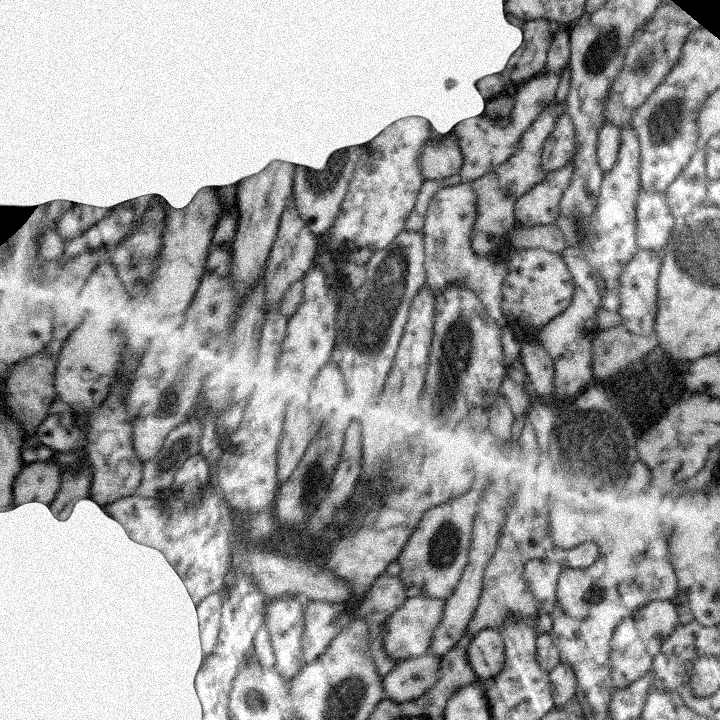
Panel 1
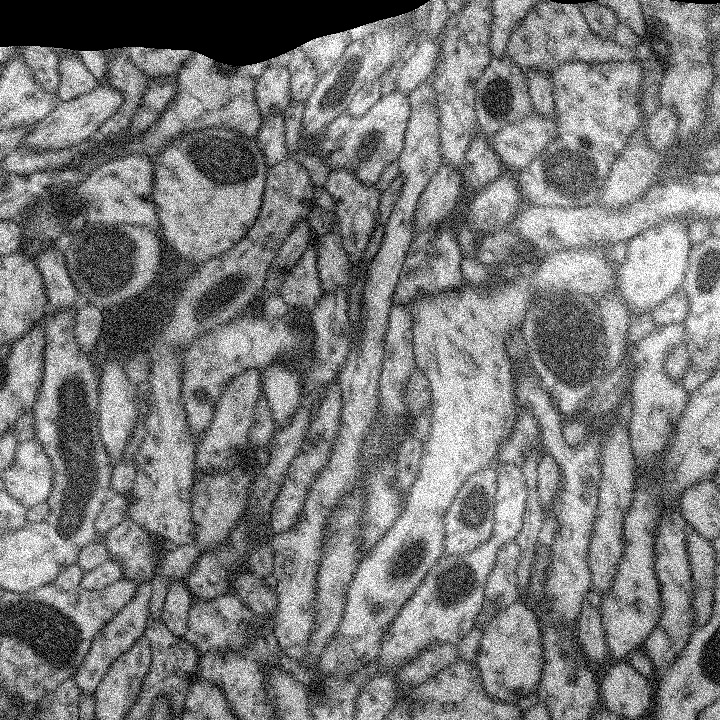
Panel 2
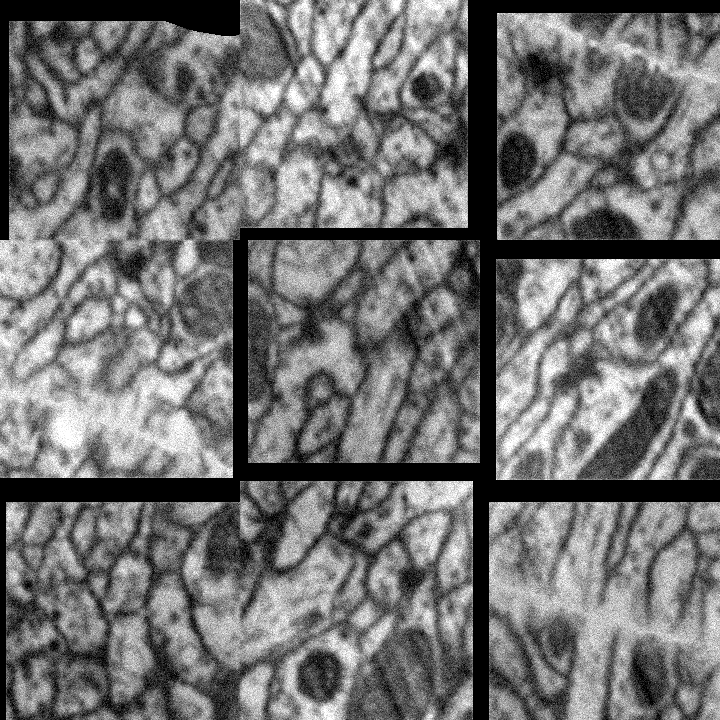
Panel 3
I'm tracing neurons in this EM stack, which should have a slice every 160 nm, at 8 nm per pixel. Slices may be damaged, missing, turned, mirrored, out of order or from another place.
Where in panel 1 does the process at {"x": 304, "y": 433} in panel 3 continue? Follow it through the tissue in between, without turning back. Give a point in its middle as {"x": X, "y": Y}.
{"x": 272, "y": 335}

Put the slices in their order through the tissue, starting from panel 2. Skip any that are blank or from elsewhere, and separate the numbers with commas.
2, 1, 3

